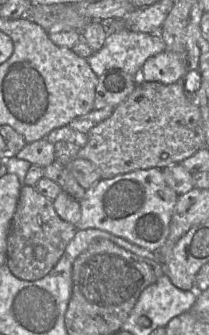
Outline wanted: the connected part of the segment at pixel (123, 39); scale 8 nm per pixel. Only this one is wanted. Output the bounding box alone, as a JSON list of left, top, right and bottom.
[86,29,166,84]

